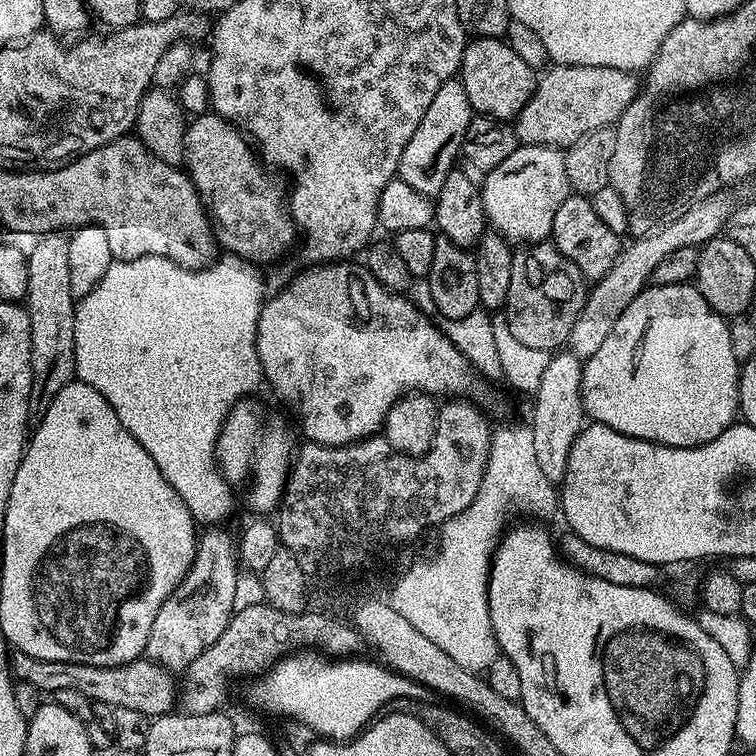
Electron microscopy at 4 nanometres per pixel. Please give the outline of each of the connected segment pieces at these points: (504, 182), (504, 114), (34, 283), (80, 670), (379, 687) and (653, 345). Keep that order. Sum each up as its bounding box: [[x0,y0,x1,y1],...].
[[480,144,570,245],[458,36,538,122],[26,231,77,410],[10,650,176,718],[246,650,410,741],[580,283,740,448]]

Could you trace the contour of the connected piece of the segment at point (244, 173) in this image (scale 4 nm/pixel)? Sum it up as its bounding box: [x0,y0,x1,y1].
[183,114,298,266]

